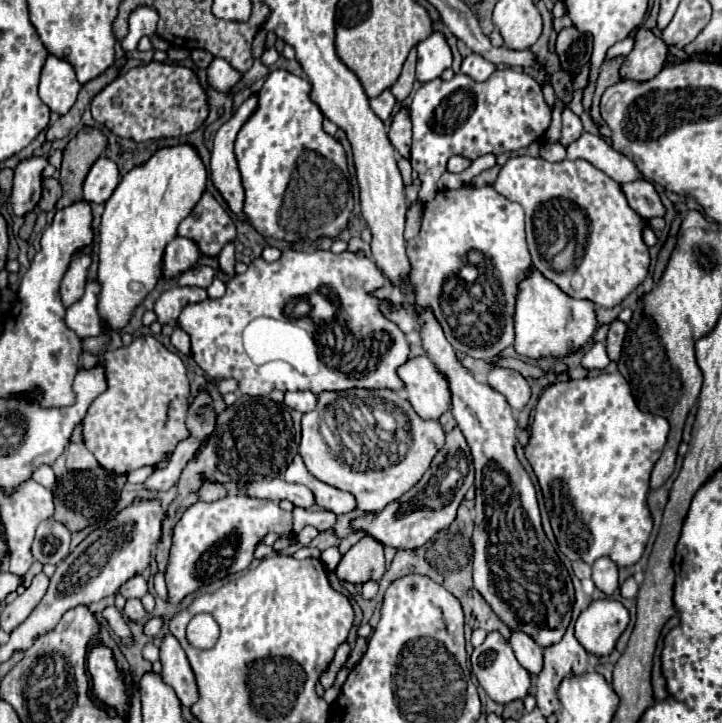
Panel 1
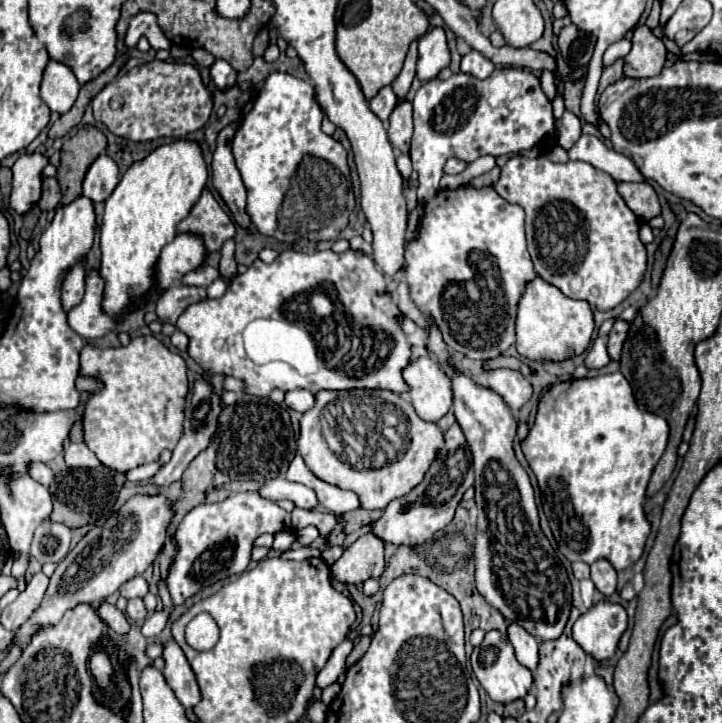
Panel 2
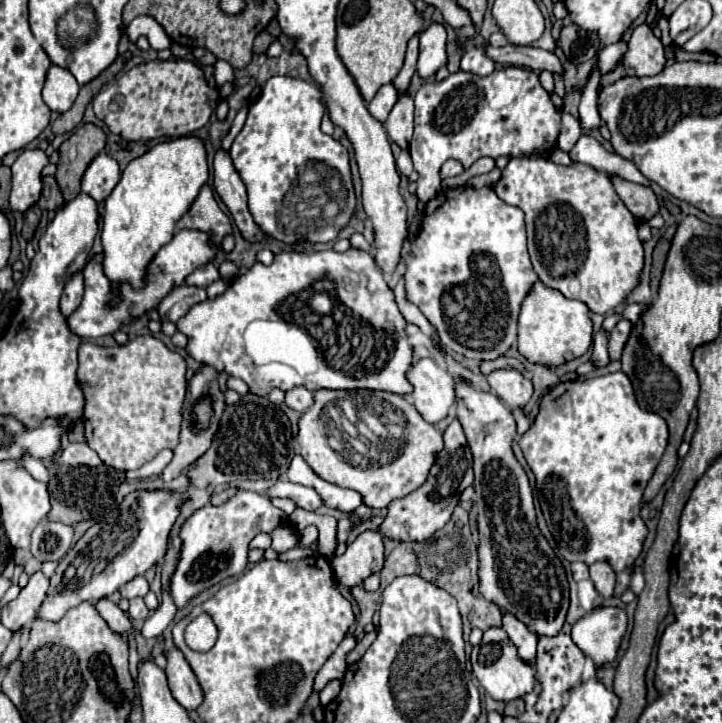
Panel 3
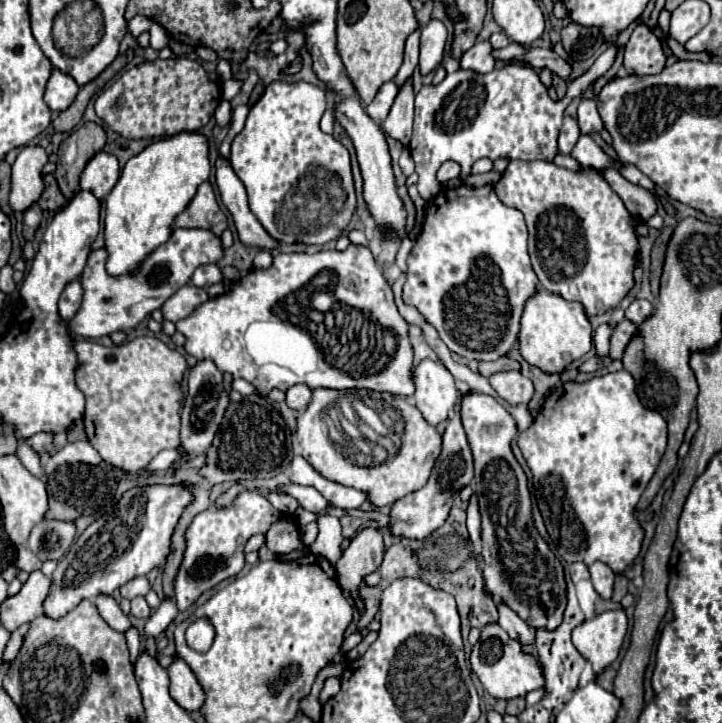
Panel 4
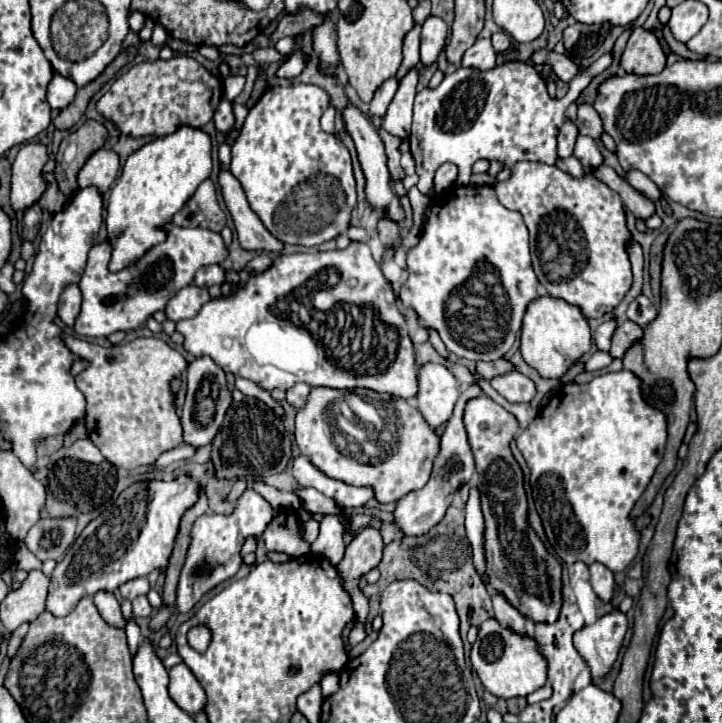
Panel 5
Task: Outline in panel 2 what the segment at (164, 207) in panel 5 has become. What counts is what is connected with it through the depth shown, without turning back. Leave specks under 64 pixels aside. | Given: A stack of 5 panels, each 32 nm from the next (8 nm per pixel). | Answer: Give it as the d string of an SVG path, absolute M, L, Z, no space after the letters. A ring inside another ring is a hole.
M176 140L172 144L162 144L154 148L146 158L130 164L130 168L122 174L118 186L106 200L106 212L102 218L100 228L100 274L106 280L106 292L102 308L114 316L116 320L122 320L122 308L130 304L128 296L140 296L152 286L152 268L158 260L160 250L174 240L176 236L176 224L188 216L194 202L200 198L202 188L208 180L208 168L204 162L202 148L196 140Z

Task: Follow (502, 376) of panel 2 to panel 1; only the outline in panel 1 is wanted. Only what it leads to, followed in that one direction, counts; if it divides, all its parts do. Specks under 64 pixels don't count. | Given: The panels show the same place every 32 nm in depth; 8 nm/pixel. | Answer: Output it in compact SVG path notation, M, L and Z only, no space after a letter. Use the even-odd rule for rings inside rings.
M492 368L488 372L488 386L500 392L512 410L522 410L530 400L530 384L520 372L506 368Z

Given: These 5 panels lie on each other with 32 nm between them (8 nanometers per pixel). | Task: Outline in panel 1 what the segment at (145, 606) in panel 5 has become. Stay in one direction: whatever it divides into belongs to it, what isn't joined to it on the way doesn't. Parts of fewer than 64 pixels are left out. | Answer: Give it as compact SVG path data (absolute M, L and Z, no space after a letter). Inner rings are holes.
M128 600L126 602L126 608L124 608L124 616L132 622L138 622L138 620L144 620L146 618L146 610L142 606L140 600Z

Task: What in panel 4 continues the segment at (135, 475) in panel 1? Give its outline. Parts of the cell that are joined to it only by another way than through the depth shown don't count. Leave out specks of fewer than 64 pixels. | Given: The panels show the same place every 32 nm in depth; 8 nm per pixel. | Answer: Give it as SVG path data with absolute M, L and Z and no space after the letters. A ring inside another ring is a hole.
M166 449L160 452L148 466L144 468L145 472L156 472L168 469L171 464L181 456L178 449Z

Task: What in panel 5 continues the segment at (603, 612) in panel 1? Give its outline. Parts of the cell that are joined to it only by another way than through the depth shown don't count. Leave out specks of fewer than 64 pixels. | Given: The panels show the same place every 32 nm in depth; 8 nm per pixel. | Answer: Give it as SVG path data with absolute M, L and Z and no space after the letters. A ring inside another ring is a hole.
M614 610L574 634L574 646L590 666L594 684L602 684L602 680L608 676L614 660L618 658L626 630L626 614Z

